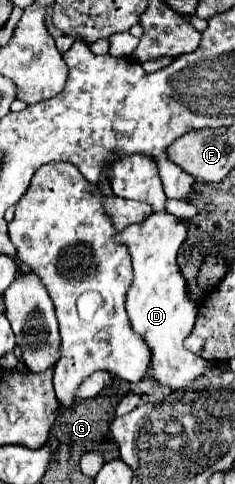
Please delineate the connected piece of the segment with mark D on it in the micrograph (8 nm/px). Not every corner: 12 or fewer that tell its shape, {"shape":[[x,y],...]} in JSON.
{"shape":[[151,214],[129,246],[133,330],[153,352],[149,376],[187,390],[211,366],[183,346],[197,304],[175,262],[187,222]]}

